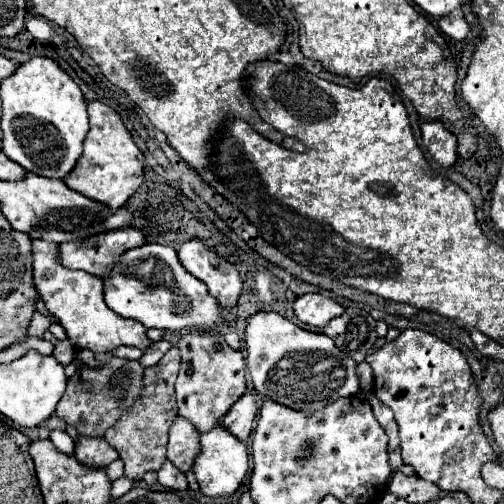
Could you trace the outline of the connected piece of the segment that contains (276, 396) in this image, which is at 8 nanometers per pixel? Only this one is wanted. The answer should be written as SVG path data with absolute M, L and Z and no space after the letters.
M256 312L254 316L250 316L248 326L246 326L246 354L248 354L246 362L248 362L248 370L250 370L254 388L260 394L272 398L274 402L300 410L304 414L318 412L338 398L354 396L360 388L358 376L354 372L356 362L350 356L346 356L344 352L340 352L340 348L336 348L336 344L330 336L326 336L322 332L302 330L300 326L296 326L294 322L290 322L288 318L284 318L276 312Z

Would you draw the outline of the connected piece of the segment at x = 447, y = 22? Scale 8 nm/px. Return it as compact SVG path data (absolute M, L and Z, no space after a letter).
M454 14L444 16L438 20L438 26L446 36L450 36L454 40L464 40L470 34L470 26L462 16L454 16Z

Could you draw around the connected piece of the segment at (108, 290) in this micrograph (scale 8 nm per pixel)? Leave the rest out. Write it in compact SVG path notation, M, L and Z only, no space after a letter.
M144 244L128 250L112 270L112 276L104 278L104 298L116 314L138 320L146 328L212 332L226 324L222 306L208 294L206 284L180 266L174 248L162 244Z

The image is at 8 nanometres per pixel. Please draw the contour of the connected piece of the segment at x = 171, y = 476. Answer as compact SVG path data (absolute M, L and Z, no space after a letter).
M166 460L164 466L160 468L160 472L158 472L158 482L160 482L162 486L166 486L168 490L186 490L186 488L188 488L188 482L186 482L184 472L180 472L170 460Z

